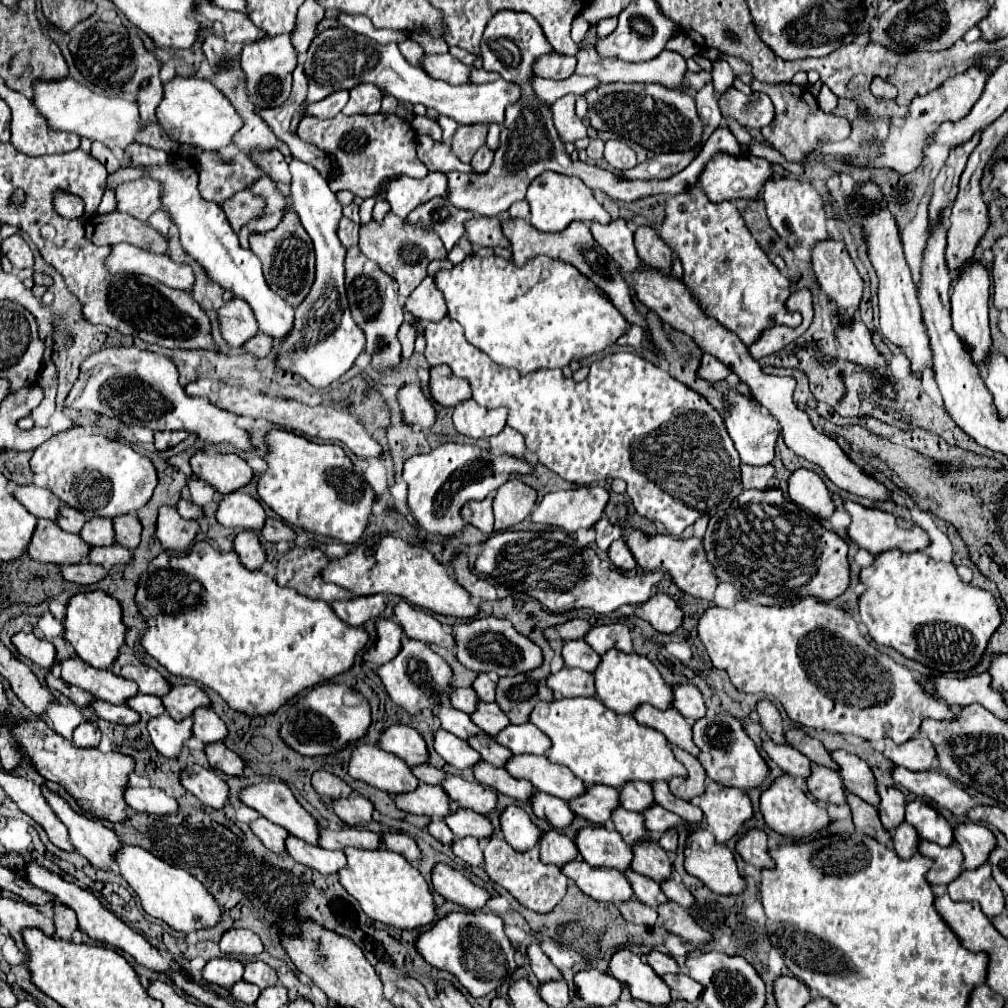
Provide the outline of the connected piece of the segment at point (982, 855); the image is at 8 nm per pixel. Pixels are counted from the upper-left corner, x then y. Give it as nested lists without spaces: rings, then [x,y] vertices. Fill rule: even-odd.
[[[973,822],[955,826],[955,842],[965,856],[963,868],[967,870],[975,870],[983,862],[987,862],[987,852],[991,852],[997,844],[993,832],[987,826]]]

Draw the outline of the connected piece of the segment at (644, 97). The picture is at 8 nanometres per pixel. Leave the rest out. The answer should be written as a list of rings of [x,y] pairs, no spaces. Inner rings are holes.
[[[603,84],[585,94],[589,104],[591,126],[603,132],[613,132],[623,140],[635,142],[655,154],[687,152],[703,142],[703,128],[695,100],[683,90],[673,90],[663,84]]]

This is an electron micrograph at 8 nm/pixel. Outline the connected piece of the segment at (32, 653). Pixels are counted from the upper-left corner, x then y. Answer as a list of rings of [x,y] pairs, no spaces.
[[[17,632],[17,634],[13,634],[11,642],[21,656],[29,658],[31,662],[35,662],[43,668],[51,668],[51,664],[55,662],[55,646],[47,640],[39,640],[33,632],[29,632],[29,634]]]

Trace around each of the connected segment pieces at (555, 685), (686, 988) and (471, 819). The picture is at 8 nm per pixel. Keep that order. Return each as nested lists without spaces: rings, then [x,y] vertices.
[[[563,666],[557,674],[549,674],[547,686],[563,696],[563,698],[583,698],[583,696],[595,696],[595,686],[593,686],[593,674],[583,672],[579,668],[567,668]]]
[[[665,974],[663,976],[665,984],[671,988],[673,998],[683,998],[687,1002],[695,1002],[699,998],[699,994],[703,992],[703,986],[699,986],[699,982],[695,982],[693,978],[689,978],[687,974]]]
[[[459,808],[457,812],[445,816],[445,824],[451,828],[451,832],[457,838],[475,836],[475,838],[483,840],[493,832],[491,822],[483,814],[477,814],[477,812],[467,810],[467,808]]]

